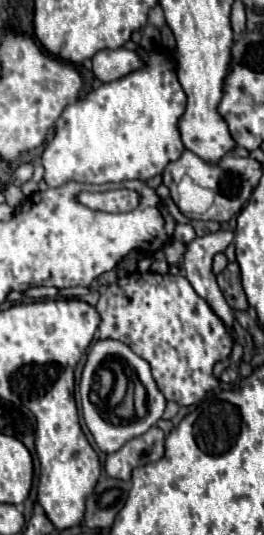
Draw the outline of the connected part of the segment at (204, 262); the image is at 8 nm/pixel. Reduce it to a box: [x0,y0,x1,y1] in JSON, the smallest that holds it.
[182,231,234,327]

